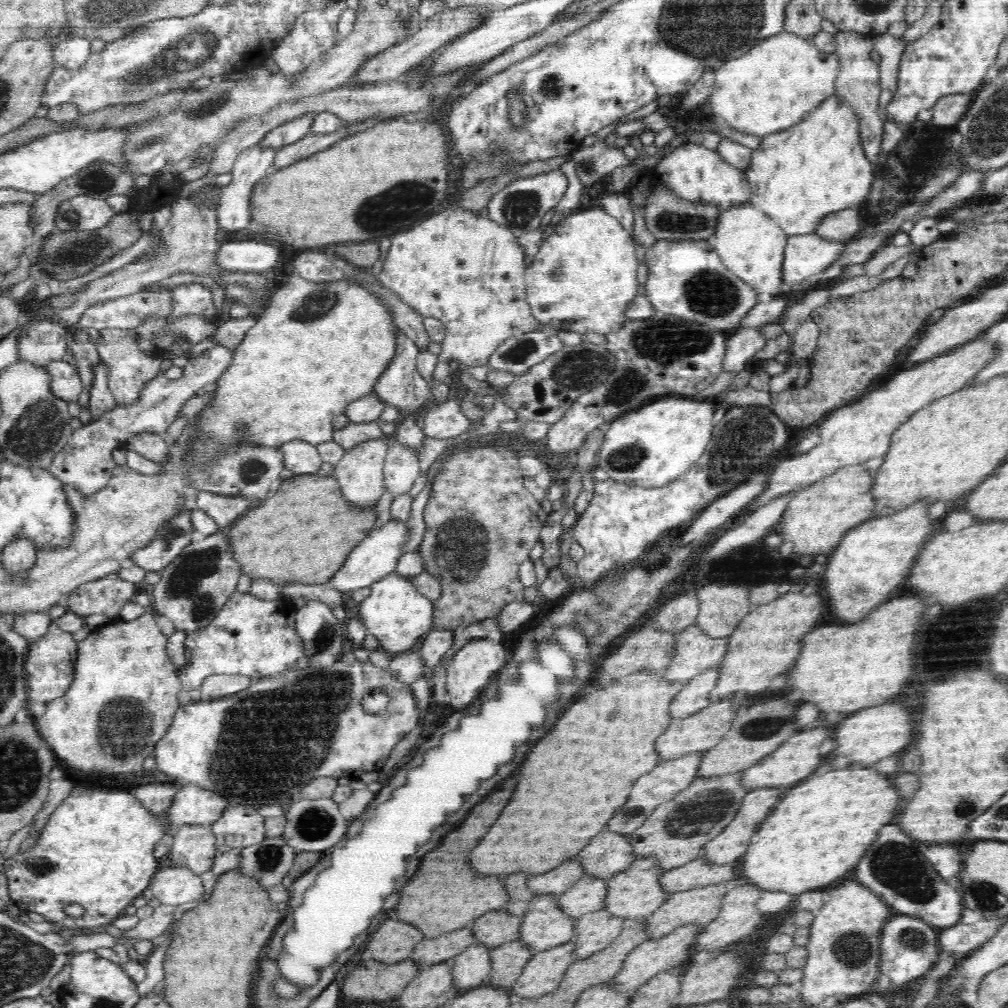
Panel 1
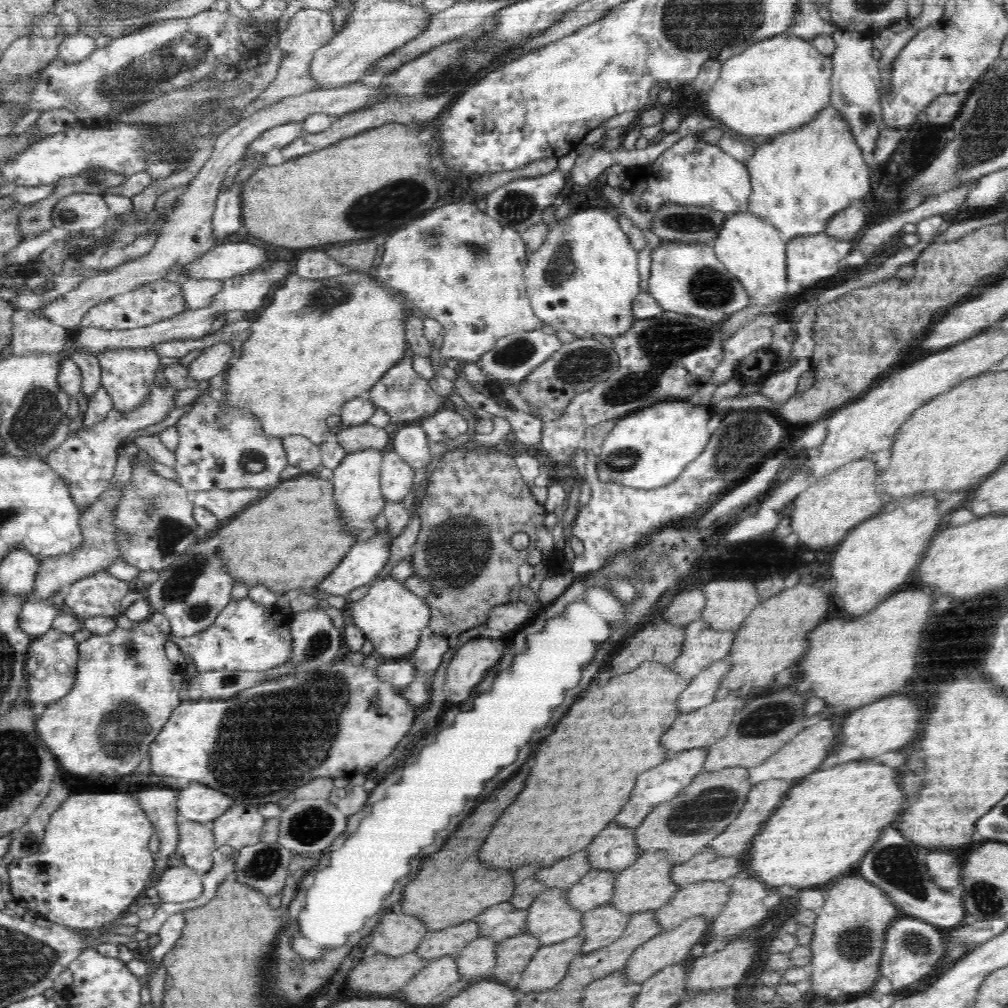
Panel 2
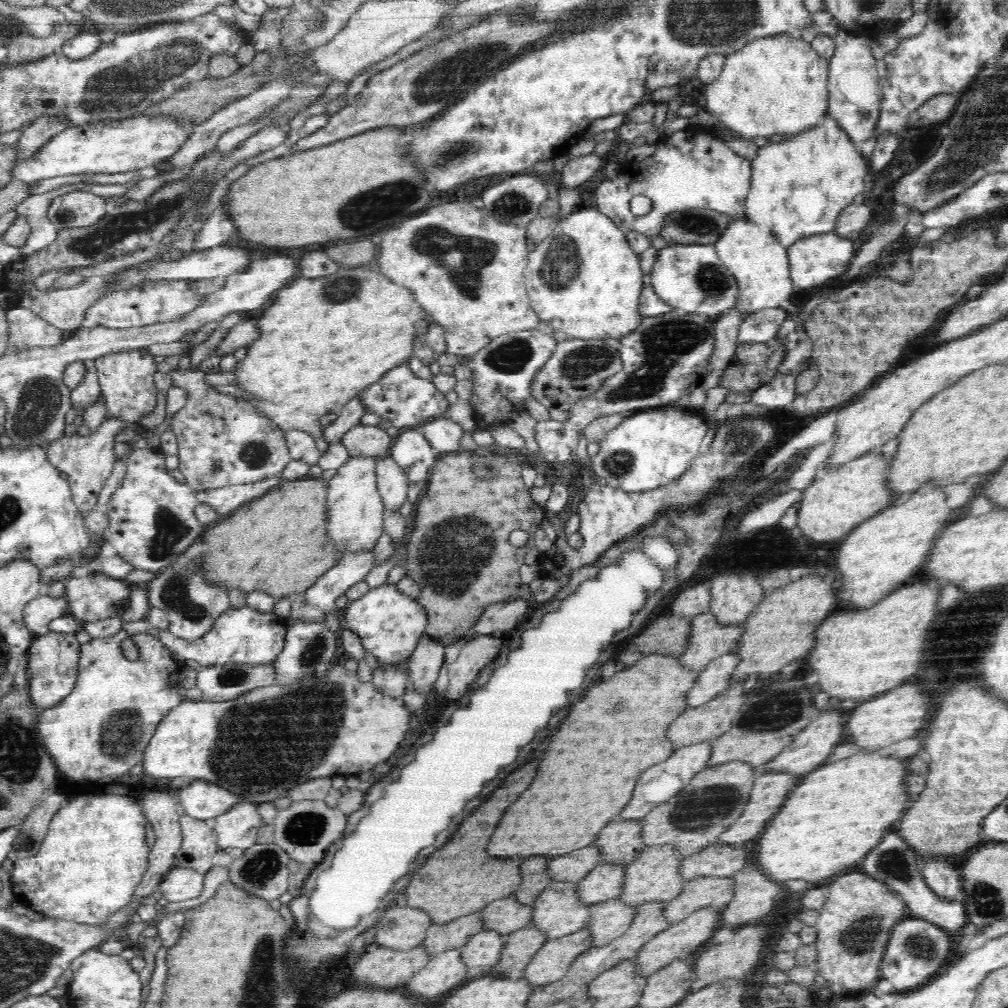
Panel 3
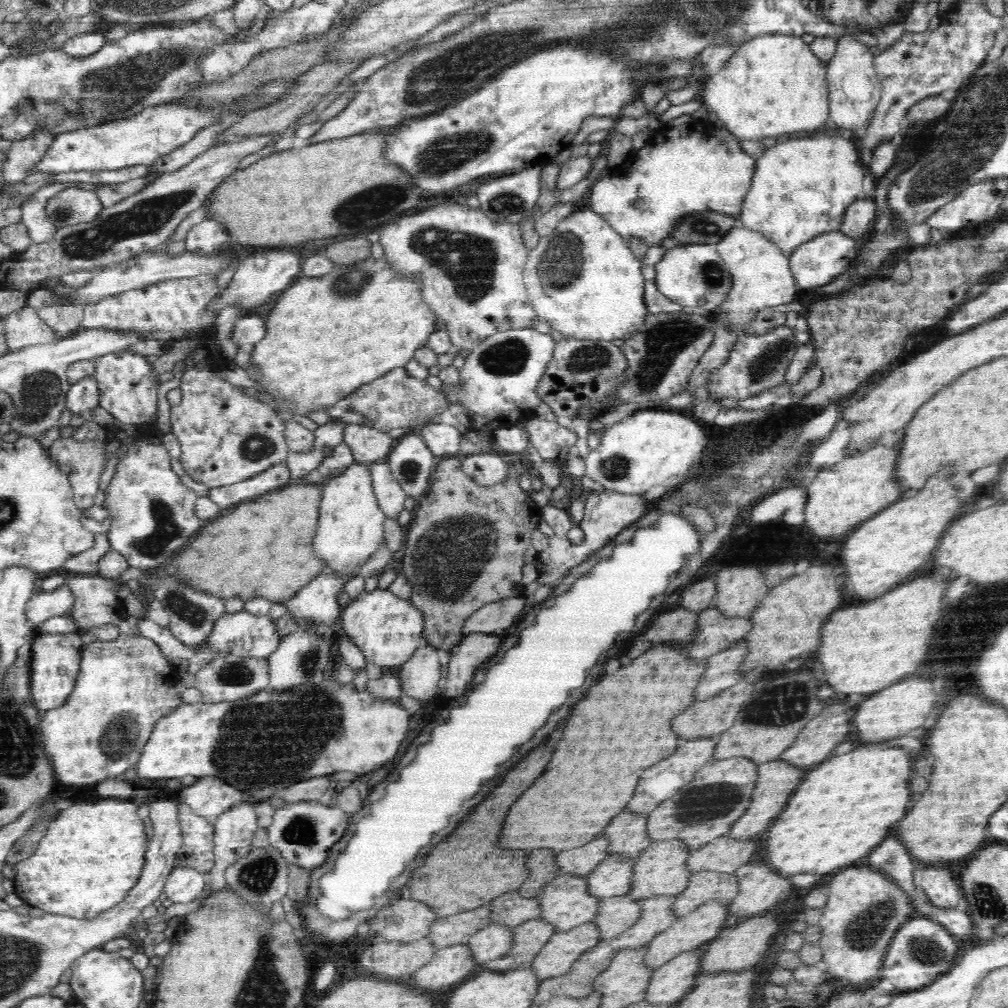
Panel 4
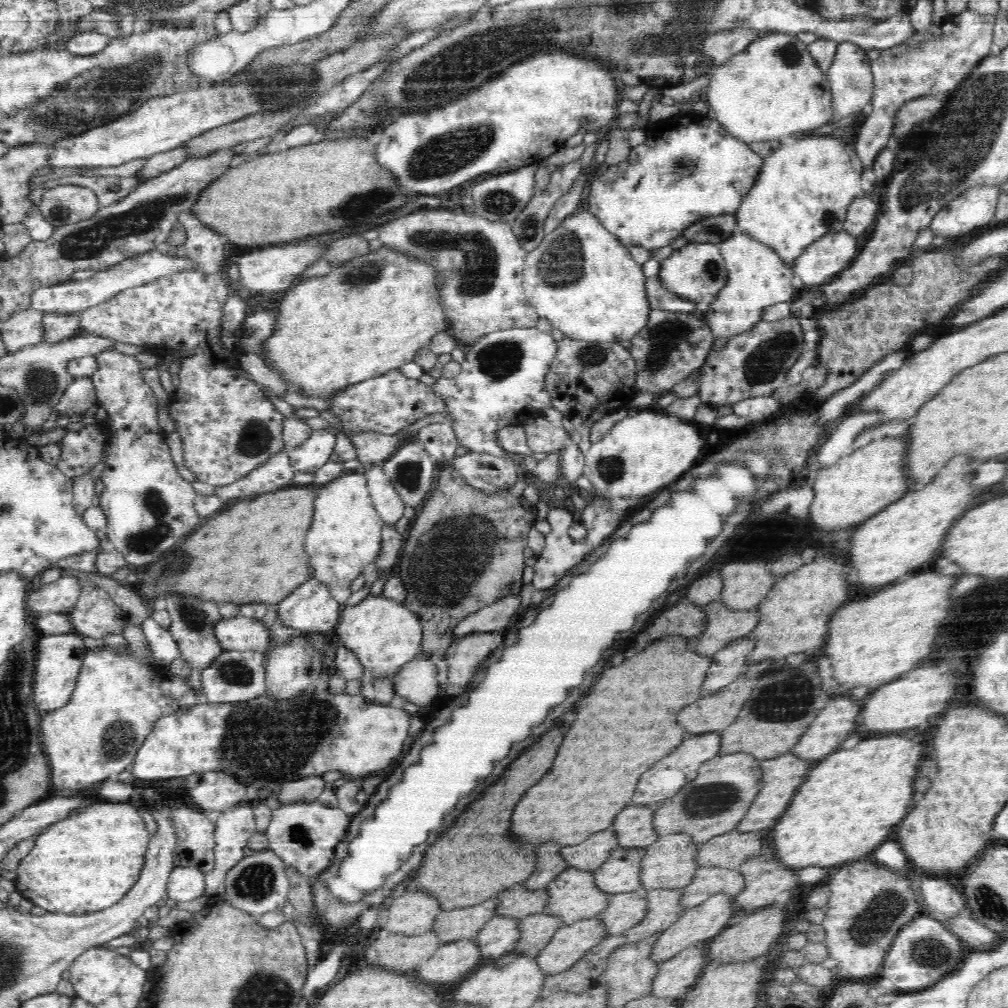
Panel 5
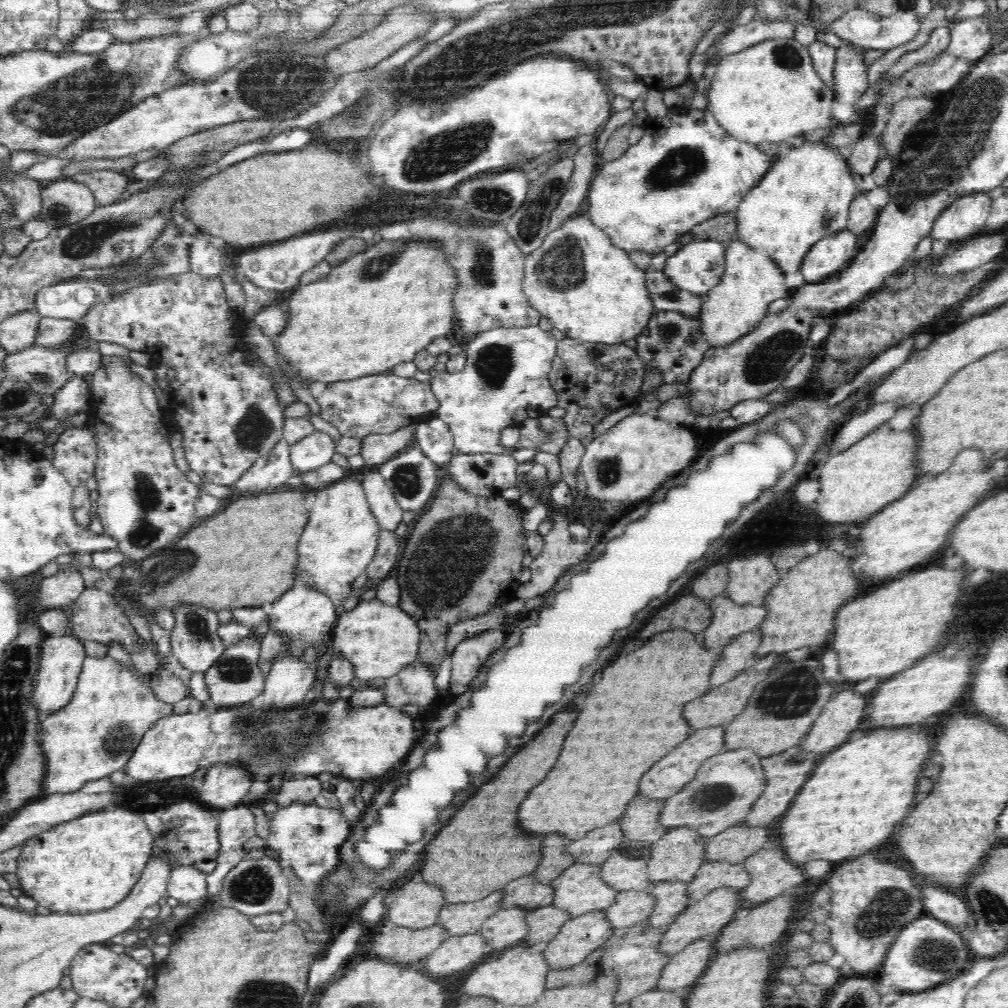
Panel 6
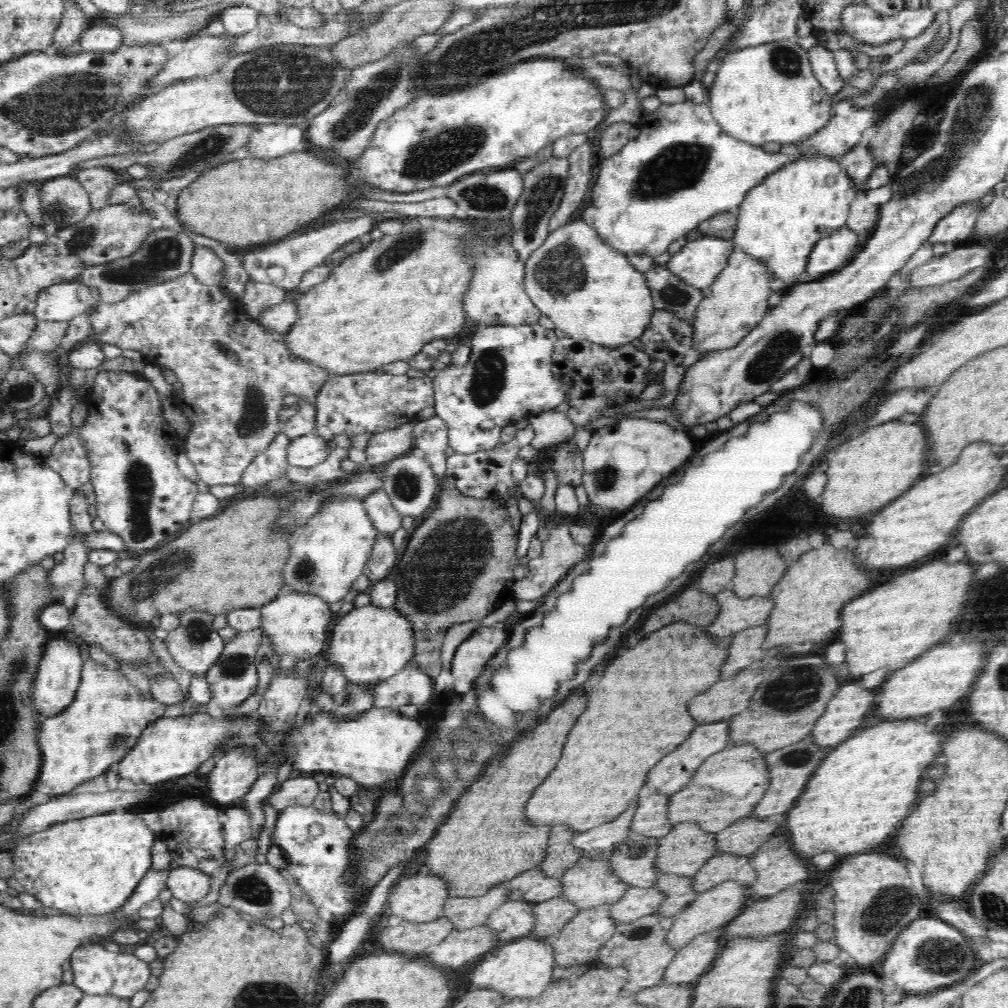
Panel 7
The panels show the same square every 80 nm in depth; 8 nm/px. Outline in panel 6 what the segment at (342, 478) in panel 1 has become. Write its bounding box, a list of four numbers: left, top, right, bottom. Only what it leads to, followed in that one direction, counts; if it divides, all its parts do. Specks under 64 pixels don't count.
[298,473,381,603]

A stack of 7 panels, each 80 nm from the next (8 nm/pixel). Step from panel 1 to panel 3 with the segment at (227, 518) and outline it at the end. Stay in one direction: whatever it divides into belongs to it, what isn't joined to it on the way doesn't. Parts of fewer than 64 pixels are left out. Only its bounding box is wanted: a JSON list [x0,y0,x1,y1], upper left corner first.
[195,474,284,518]

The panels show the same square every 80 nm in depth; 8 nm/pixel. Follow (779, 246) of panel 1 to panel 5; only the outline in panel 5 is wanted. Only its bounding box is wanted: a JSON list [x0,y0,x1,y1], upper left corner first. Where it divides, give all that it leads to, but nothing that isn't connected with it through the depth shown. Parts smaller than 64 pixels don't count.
[703,230,799,337]

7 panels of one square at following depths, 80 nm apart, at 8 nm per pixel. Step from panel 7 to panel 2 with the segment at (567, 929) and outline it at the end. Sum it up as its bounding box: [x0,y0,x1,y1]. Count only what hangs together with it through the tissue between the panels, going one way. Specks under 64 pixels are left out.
[517,934,584,995]

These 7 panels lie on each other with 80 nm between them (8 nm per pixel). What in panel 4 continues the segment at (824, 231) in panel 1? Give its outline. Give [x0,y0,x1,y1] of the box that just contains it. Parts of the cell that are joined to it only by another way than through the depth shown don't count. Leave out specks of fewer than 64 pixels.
[839,197,876,240]

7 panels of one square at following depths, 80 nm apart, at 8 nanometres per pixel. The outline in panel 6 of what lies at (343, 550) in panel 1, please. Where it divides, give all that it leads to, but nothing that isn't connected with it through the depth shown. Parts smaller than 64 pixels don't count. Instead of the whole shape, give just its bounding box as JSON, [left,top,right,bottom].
[118,487,311,617]

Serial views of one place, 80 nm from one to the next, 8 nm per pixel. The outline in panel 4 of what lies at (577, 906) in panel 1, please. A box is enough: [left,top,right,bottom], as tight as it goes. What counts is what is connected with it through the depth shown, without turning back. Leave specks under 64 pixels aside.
[588,855,637,898]

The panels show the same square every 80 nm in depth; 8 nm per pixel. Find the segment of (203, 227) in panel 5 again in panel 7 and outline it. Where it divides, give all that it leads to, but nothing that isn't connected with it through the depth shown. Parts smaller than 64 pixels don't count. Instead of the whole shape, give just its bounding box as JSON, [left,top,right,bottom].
[191,245,224,285]

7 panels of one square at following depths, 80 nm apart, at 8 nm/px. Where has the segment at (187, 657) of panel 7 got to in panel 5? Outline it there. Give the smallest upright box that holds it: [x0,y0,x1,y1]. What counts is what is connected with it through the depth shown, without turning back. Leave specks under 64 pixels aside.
[161,591,223,670]

